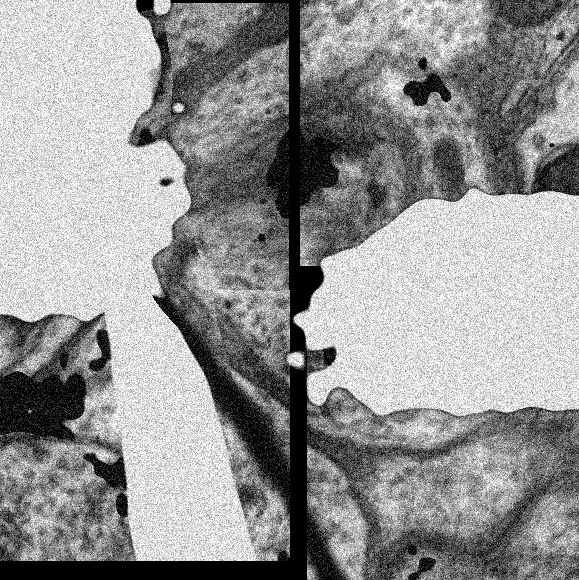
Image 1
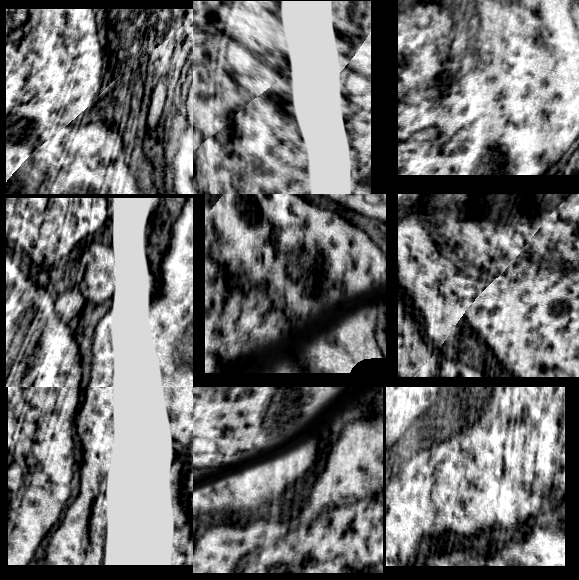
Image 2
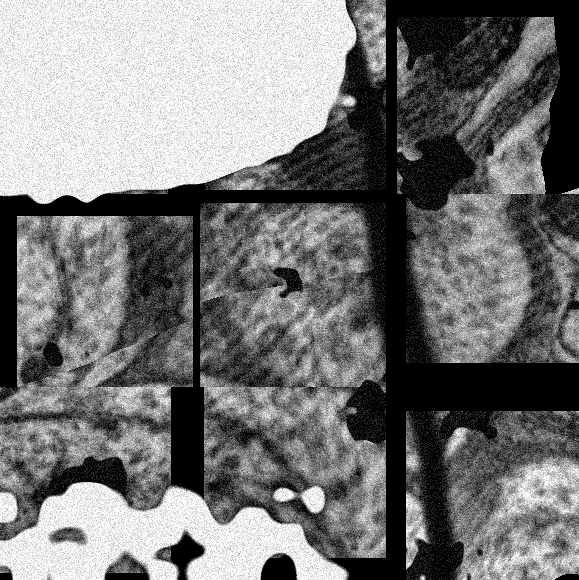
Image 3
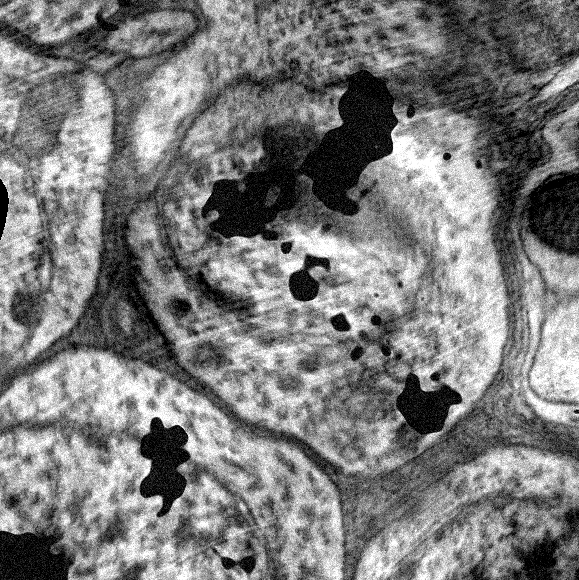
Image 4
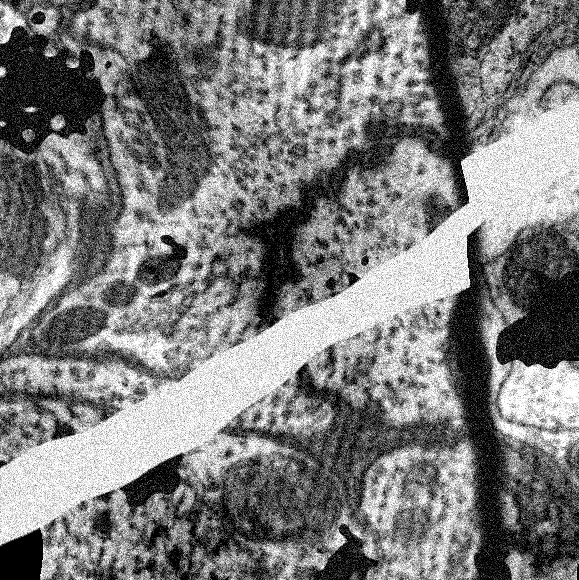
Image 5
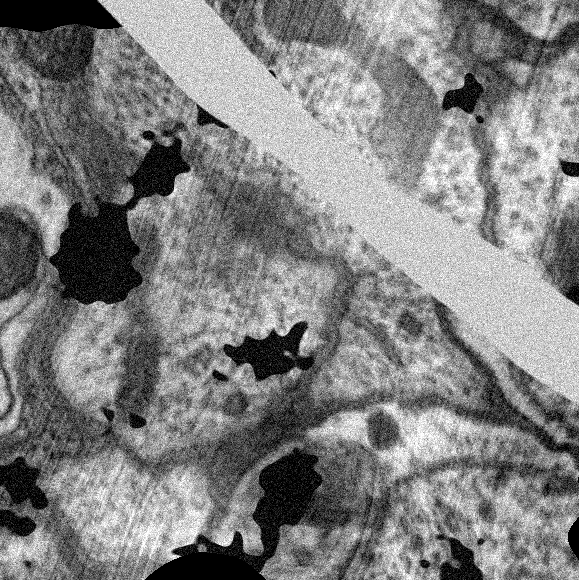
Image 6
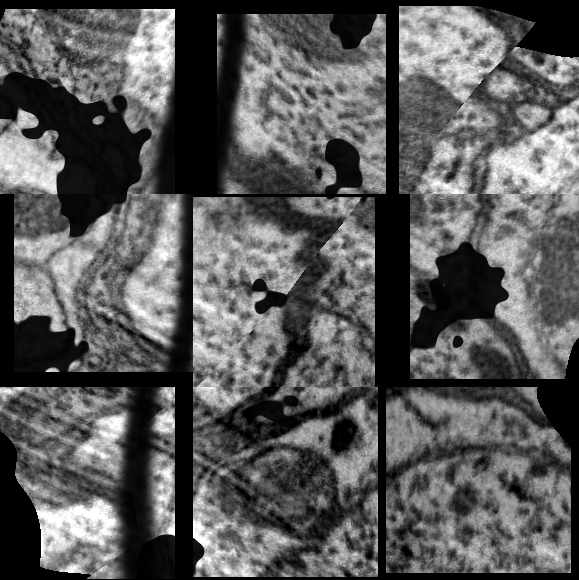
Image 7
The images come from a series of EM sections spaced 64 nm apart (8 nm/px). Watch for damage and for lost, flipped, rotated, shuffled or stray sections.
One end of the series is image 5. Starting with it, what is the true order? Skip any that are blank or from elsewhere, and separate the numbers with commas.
5, 7, 6, 1, 2, 3, 4

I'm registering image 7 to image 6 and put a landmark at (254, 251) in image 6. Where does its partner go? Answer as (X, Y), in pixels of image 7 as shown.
(239, 213)

